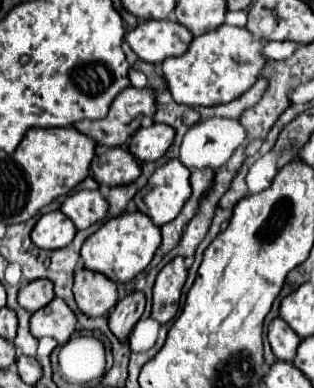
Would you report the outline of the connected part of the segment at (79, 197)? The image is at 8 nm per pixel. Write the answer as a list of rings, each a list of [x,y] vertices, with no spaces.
[[[77,191],[69,195],[63,205],[61,213],[67,215],[77,229],[87,229],[95,221],[101,221],[107,213],[107,199],[101,195],[101,191]]]

